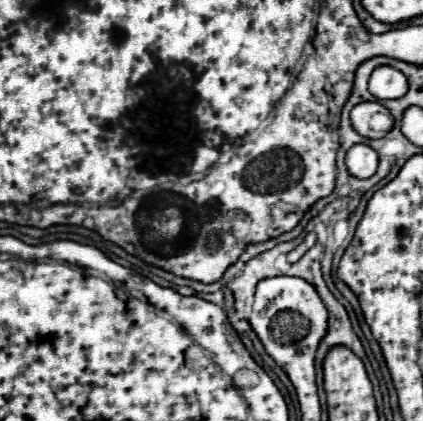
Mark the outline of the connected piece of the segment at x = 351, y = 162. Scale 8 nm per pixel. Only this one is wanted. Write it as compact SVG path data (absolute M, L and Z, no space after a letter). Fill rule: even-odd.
M357 143L347 151L345 163L353 177L367 179L367 177L375 175L375 171L377 171L377 151L371 149L369 145Z

